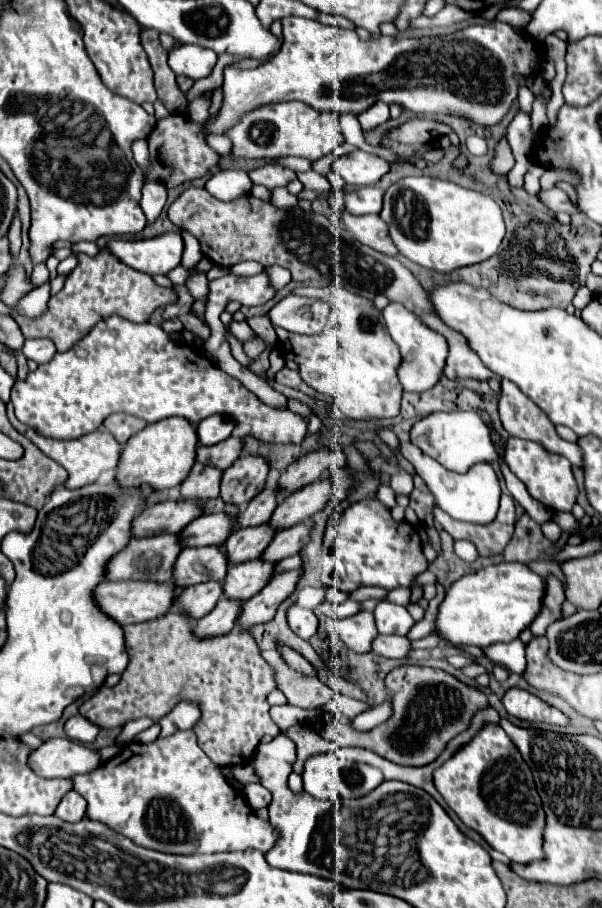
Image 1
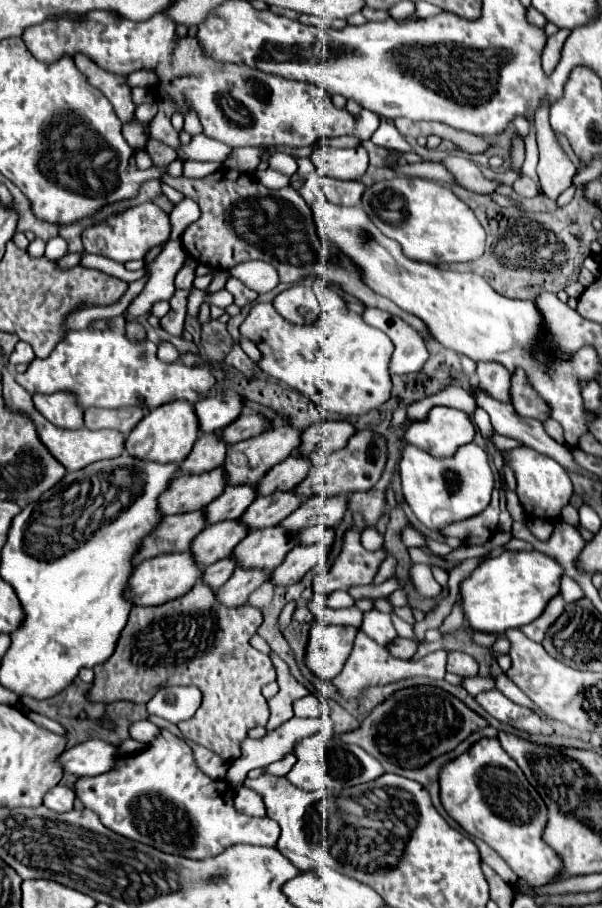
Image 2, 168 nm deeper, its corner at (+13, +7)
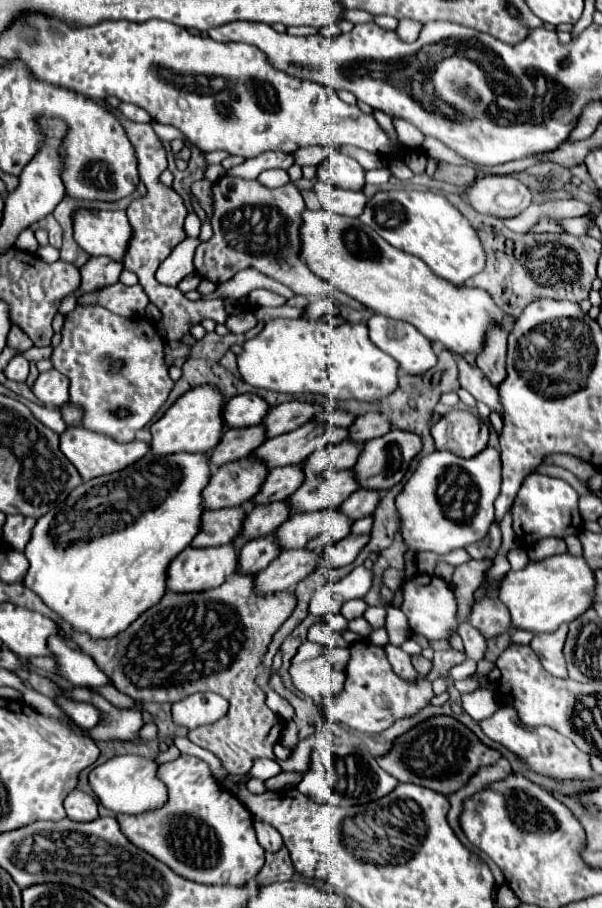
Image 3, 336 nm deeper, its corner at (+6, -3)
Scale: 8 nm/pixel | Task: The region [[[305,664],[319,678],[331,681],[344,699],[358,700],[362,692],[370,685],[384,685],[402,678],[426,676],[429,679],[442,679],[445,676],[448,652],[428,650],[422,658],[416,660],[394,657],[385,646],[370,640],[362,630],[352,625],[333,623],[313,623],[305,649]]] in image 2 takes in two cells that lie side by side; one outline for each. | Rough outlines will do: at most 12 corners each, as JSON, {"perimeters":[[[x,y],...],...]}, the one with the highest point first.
{"perimeters":[[[313,623],[306,666],[334,680],[350,657],[359,630]],[[359,630],[340,675],[331,681],[344,699],[370,685],[445,676],[448,652],[416,660],[394,657]]]}

